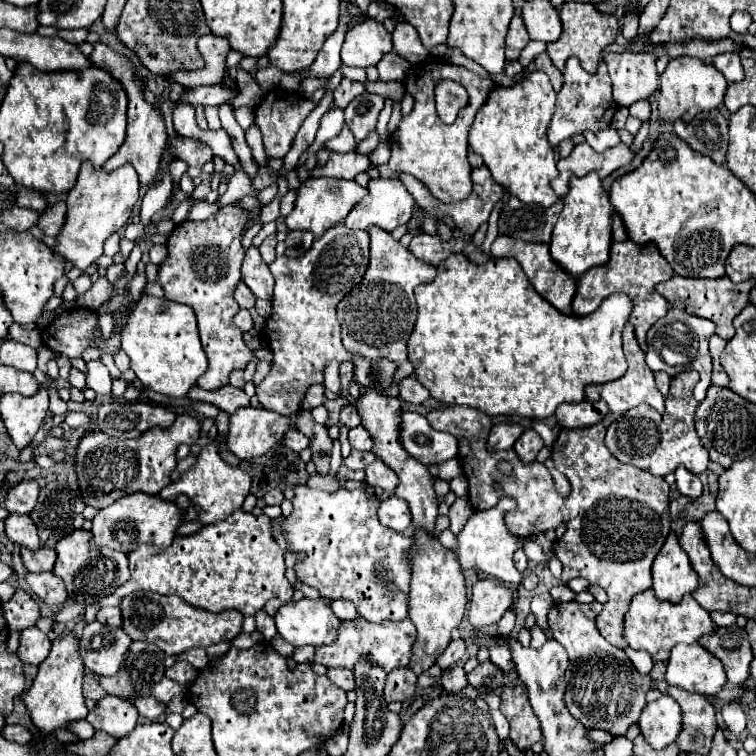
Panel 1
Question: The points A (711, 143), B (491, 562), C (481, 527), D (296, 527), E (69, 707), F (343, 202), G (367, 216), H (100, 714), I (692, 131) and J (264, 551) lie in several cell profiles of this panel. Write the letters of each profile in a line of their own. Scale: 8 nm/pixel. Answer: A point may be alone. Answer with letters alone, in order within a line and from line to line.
A I
B C
D
E
F
G
H
J

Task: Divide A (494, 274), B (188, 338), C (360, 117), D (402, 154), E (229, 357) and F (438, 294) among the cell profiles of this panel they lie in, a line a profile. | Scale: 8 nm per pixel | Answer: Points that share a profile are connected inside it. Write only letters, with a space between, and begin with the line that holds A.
A F
B
C
D
E

